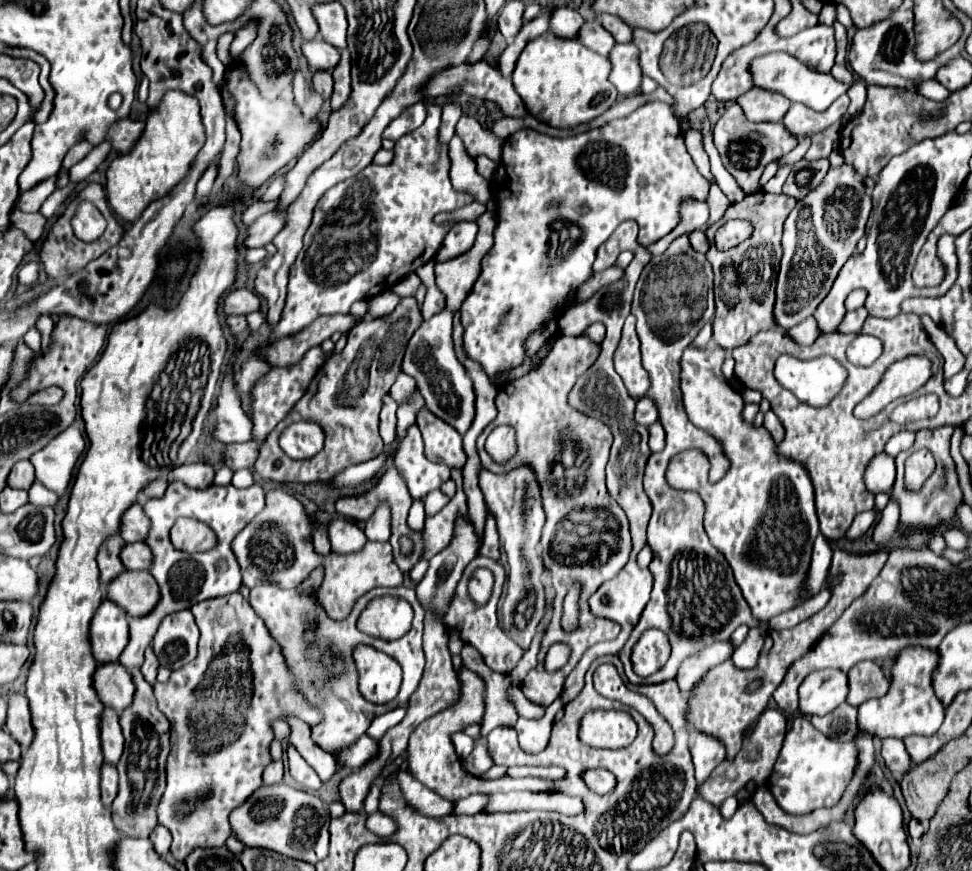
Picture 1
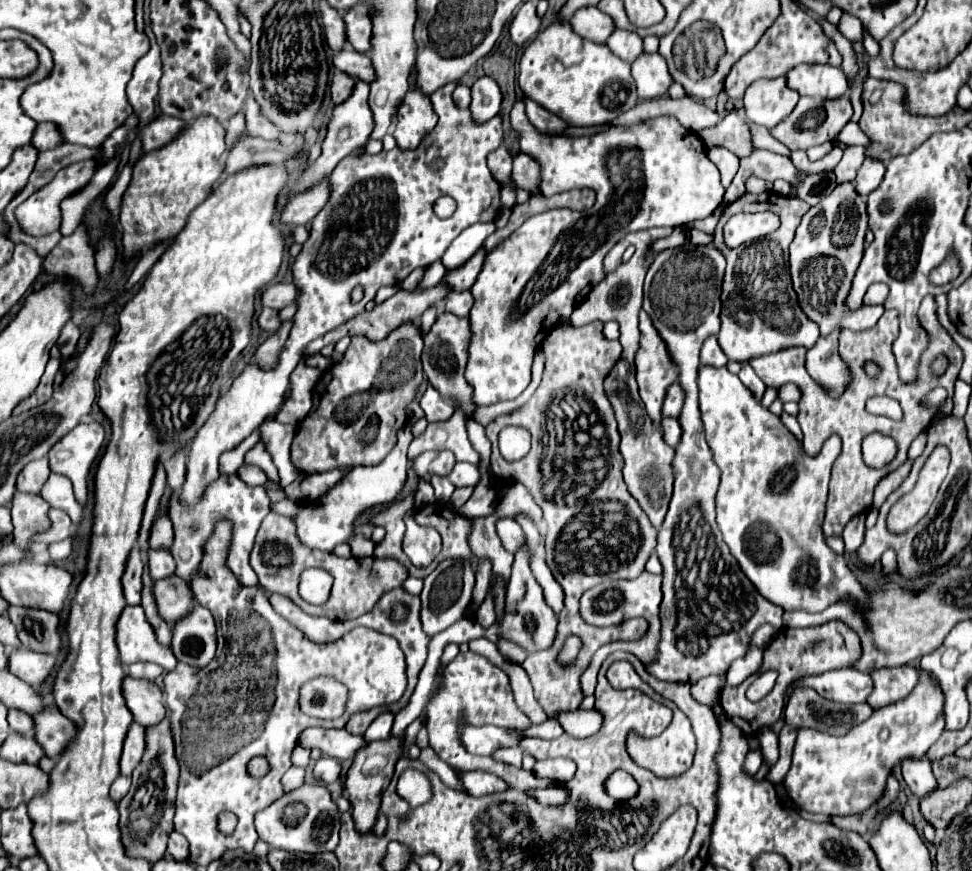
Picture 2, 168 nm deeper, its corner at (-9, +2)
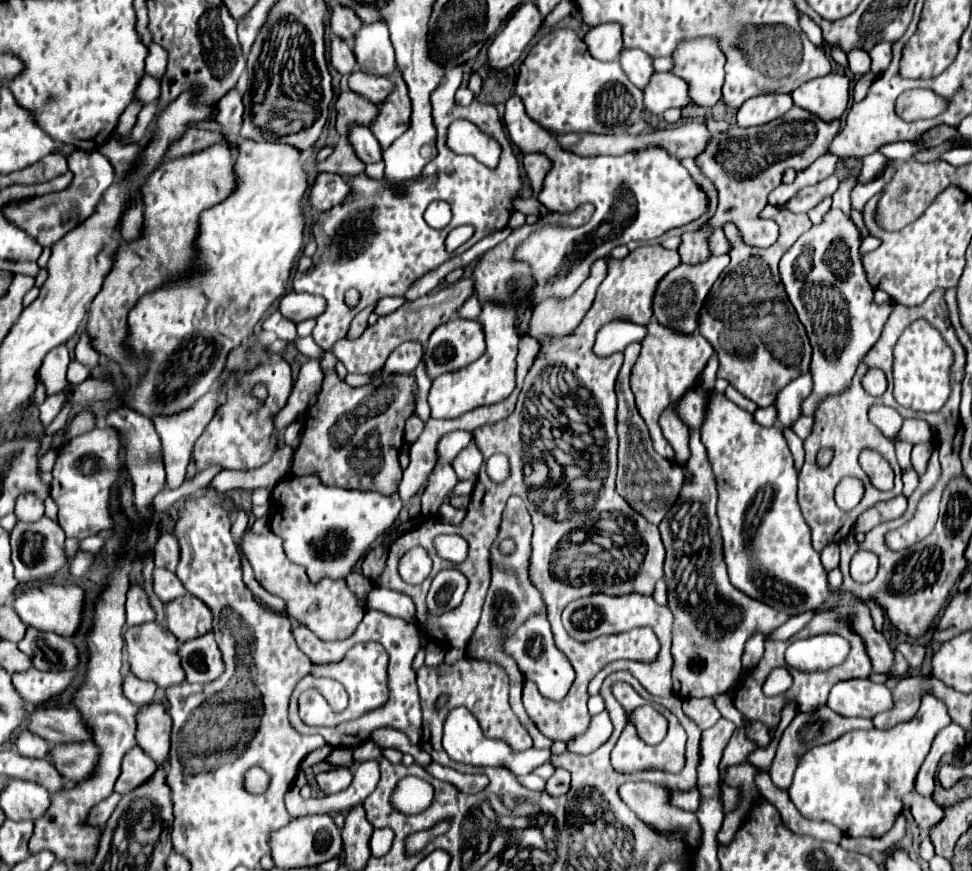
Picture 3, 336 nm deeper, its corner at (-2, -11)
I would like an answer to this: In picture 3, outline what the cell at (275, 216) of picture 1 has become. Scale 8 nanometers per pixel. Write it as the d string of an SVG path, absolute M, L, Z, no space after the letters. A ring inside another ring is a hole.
M320 173L310 187L310 201L316 209L328 211L334 205L342 203L350 193L350 185L338 173Z

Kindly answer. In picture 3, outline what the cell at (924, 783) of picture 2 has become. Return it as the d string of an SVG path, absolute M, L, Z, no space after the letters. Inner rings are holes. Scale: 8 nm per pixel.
M914 793L914 799L912 799L912 803L910 803L910 811L912 811L918 827L924 829L924 831L928 831L928 833L930 833L930 829L936 827L936 825L942 821L942 817L944 817L944 809L942 809L940 805L936 805L932 799L920 797L918 793Z

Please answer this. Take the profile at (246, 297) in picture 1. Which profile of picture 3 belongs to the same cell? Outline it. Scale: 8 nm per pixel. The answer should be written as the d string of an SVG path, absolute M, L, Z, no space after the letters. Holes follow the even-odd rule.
M288 293L280 299L280 313L286 315L290 321L300 323L304 319L316 319L324 309L326 309L326 301L318 295L310 295L310 293Z

